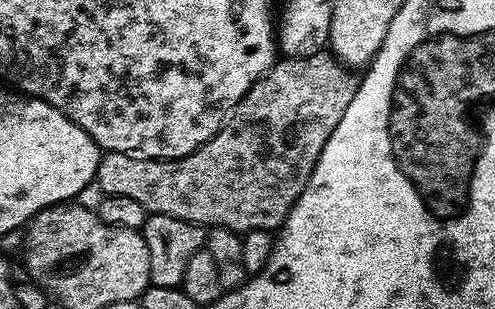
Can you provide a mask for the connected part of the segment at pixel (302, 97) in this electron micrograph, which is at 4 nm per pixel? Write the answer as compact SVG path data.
M322 50L314 56L302 57L301 59L281 58L273 63L271 69L260 80L253 85L242 97L239 105L232 110L228 116L228 122L221 127L220 132L214 137L206 140L197 151L192 151L180 159L145 159L135 153L118 153L117 151L104 151L100 157L100 164L96 170L94 182L104 190L105 195L117 195L118 197L130 197L138 201L148 212L154 215L165 215L166 217L178 217L178 221L190 221L199 223L201 227L225 227L231 231L270 231L275 232L283 227L285 217L290 213L290 209L298 201L298 197L306 189L314 169L318 165L318 157L338 121L342 121L342 113L346 113L346 105L354 101L354 93L358 86L358 79L349 68L345 67L335 55L327 50Z

